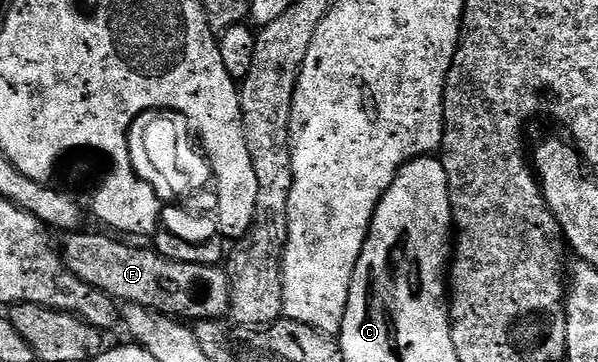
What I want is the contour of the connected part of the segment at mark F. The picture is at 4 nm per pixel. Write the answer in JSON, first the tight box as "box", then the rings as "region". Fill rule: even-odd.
{"box":[61,230,231,322],"region":[[[76,230],[66,237],[61,248],[61,259],[74,276],[81,278],[89,286],[101,290],[116,302],[123,304],[140,304],[153,312],[161,312],[165,316],[178,318],[183,322],[200,320],[217,320],[226,317],[231,310],[231,287],[226,271],[214,264],[194,264],[169,260],[166,255],[150,252],[150,247],[134,248],[114,235],[102,236],[99,232]]]}

